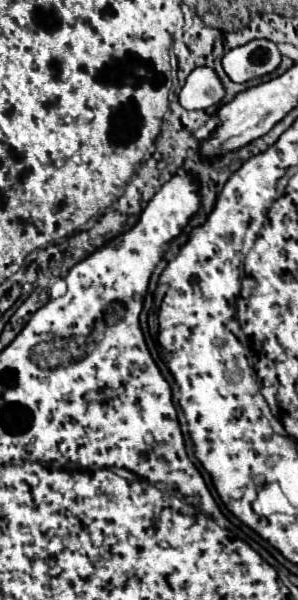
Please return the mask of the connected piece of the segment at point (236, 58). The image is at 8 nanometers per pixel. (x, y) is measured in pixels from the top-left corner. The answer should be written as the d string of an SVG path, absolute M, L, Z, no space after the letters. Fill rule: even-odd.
M252 40L244 46L228 50L222 58L224 72L232 82L248 82L270 74L280 64L278 46L270 40Z

